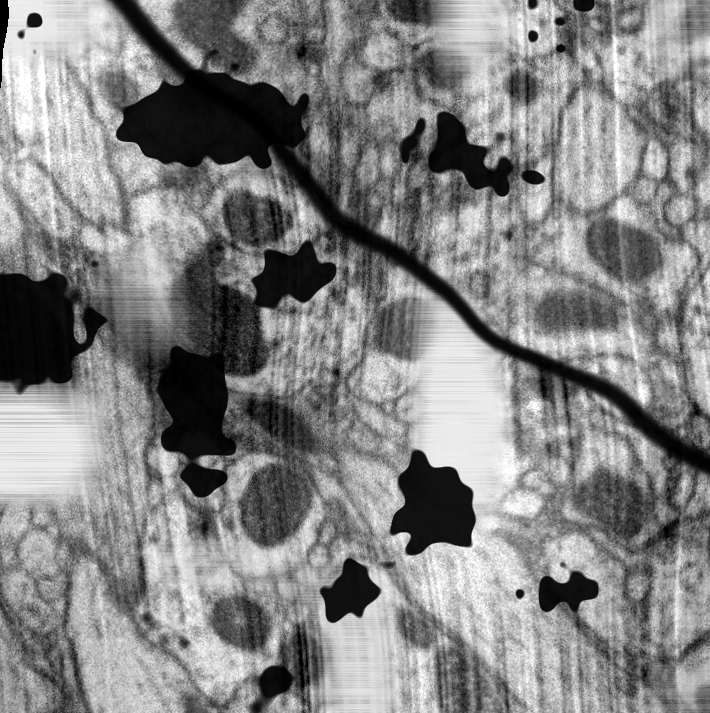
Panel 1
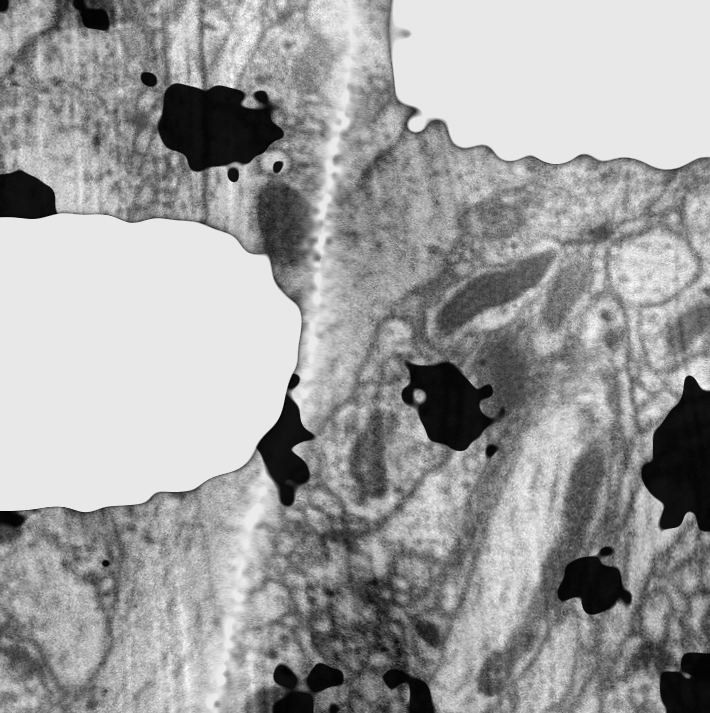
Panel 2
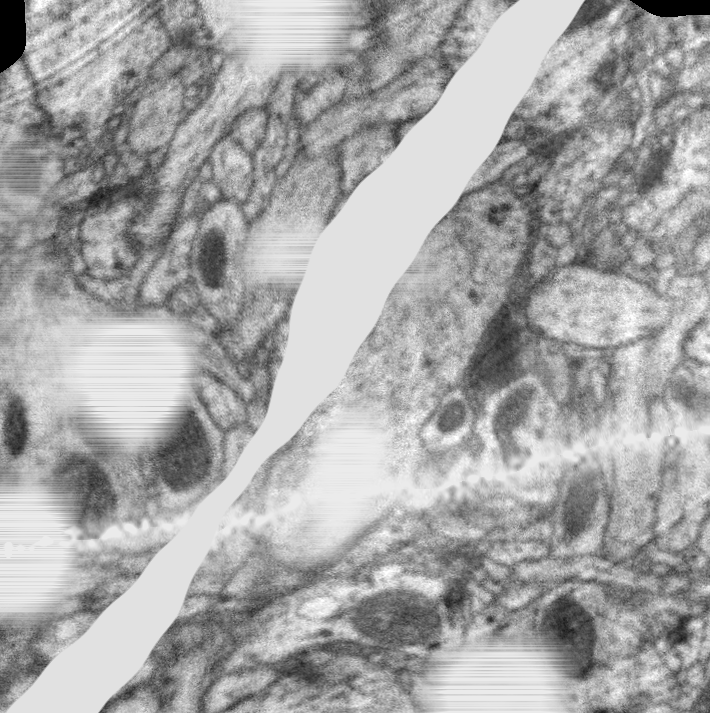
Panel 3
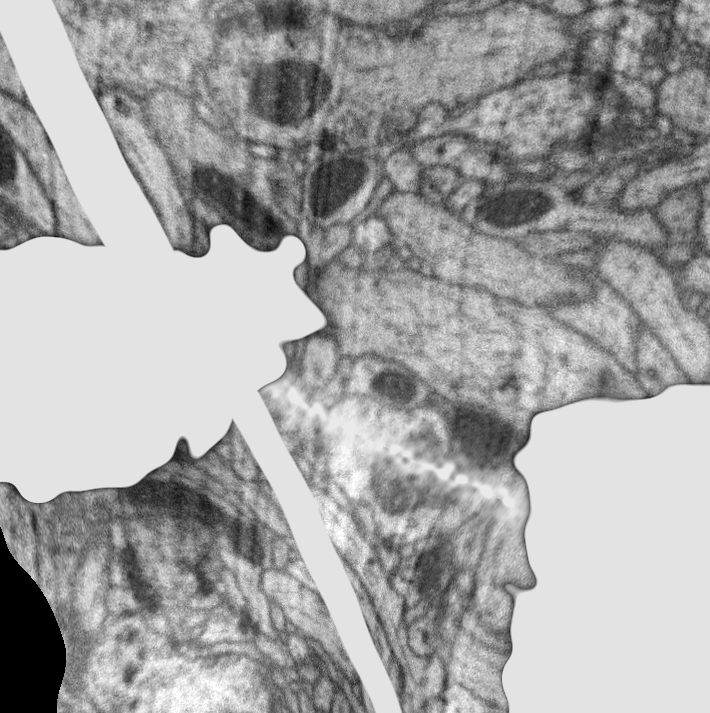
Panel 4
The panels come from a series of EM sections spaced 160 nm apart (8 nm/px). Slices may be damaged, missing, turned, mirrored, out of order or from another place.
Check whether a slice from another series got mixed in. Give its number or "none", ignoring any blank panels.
1

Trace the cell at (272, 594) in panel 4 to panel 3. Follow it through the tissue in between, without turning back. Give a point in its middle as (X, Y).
(708, 454)

